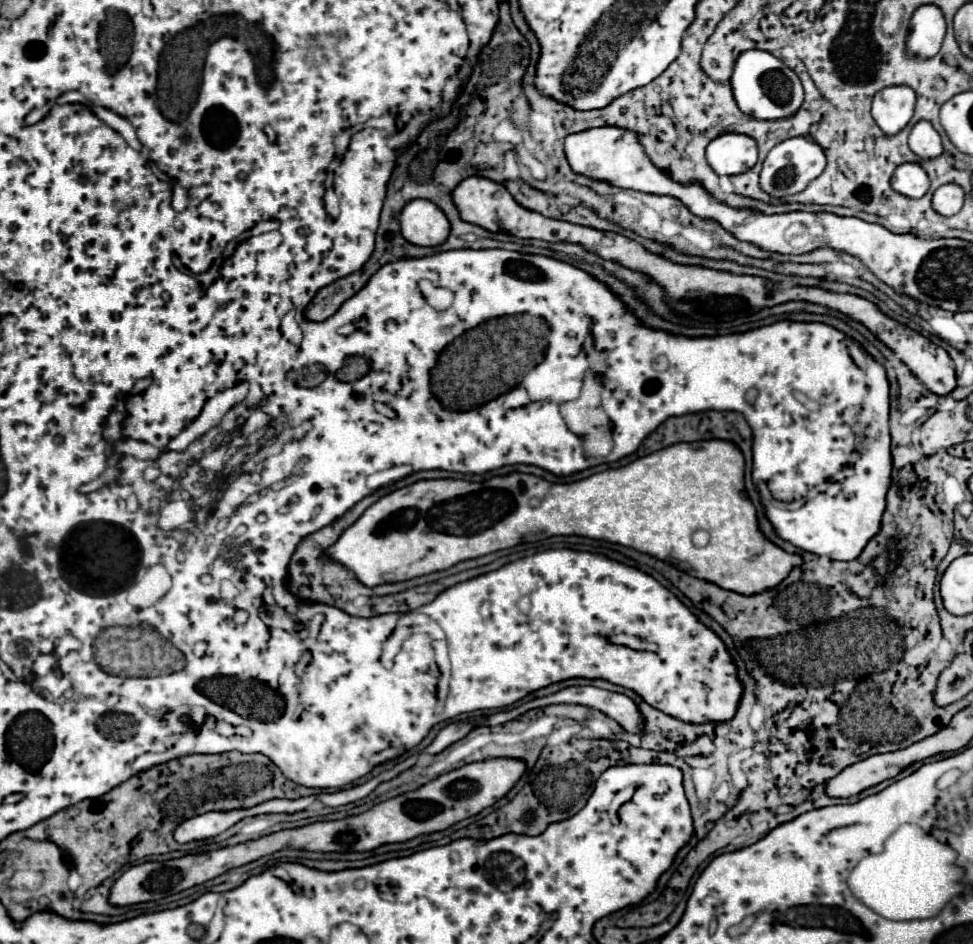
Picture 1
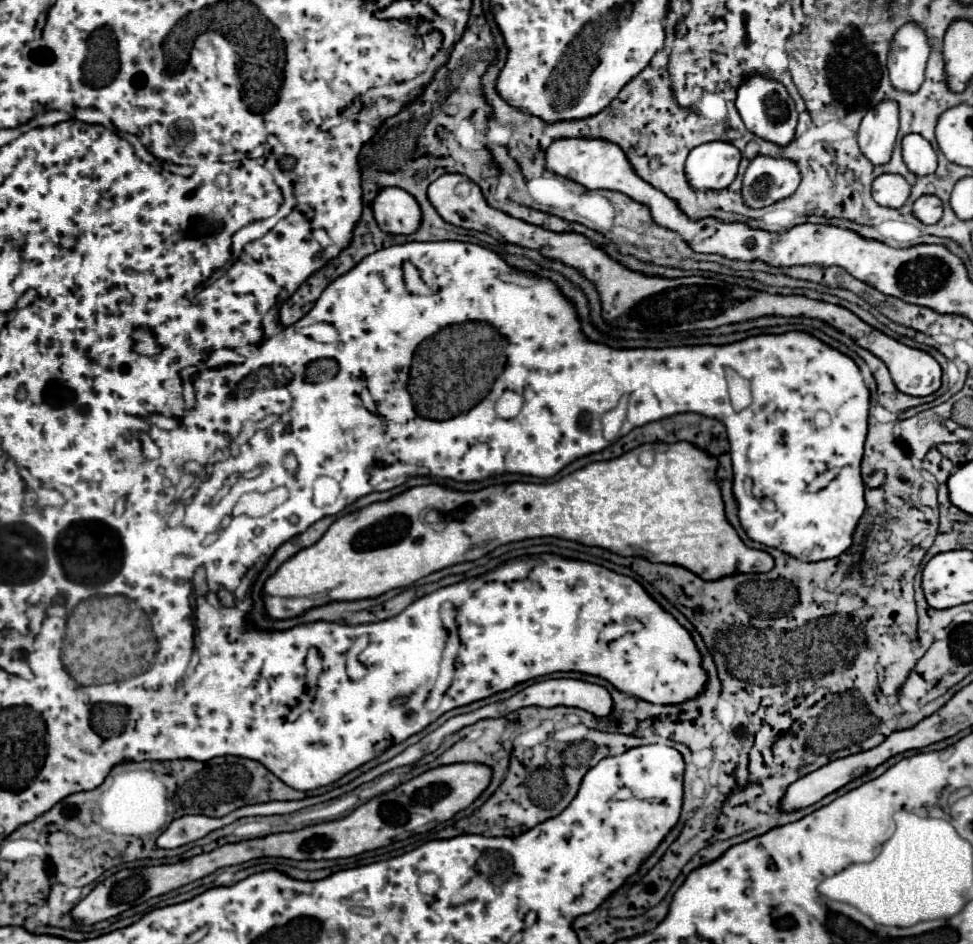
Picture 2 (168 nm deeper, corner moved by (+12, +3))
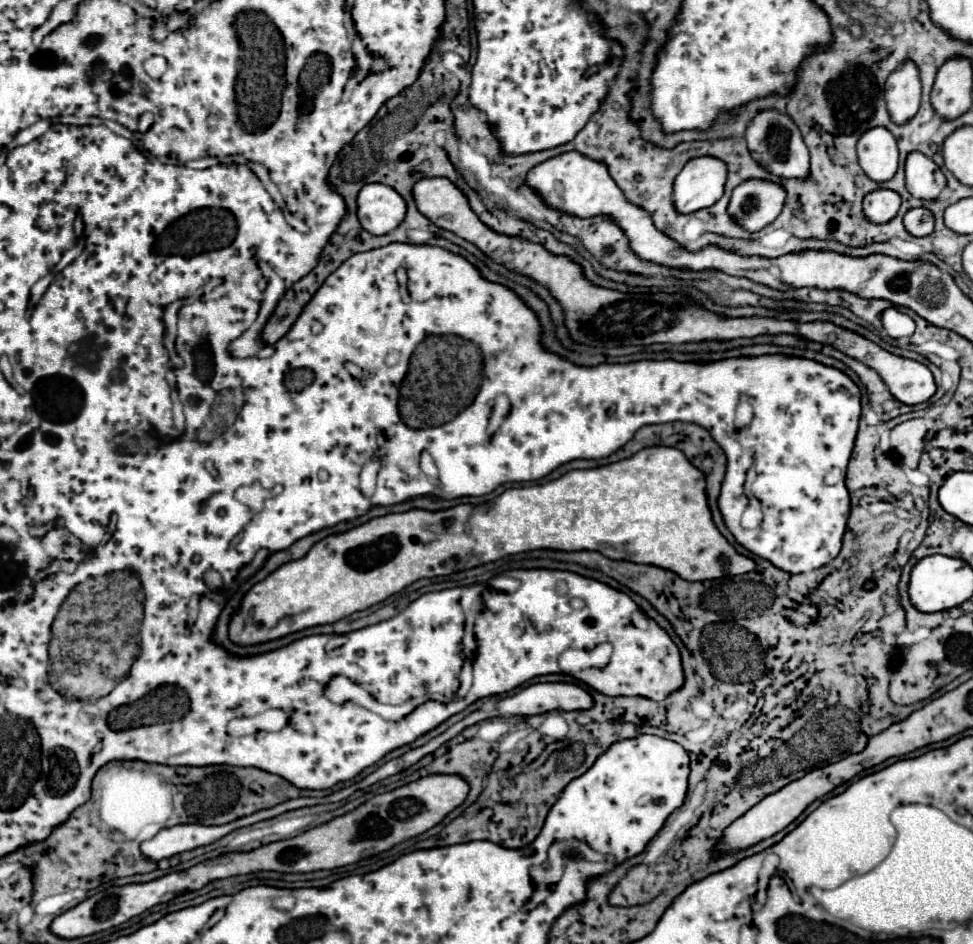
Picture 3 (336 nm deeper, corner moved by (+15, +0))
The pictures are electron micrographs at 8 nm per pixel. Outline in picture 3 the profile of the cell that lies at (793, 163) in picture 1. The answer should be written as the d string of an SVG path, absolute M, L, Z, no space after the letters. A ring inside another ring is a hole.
M746 179L734 189L728 213L748 231L760 231L780 215L784 199L786 189L780 183L766 179Z

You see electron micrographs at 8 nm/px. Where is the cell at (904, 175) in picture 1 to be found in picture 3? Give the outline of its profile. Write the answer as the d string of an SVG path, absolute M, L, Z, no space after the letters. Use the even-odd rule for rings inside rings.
M876 189L864 197L864 213L874 223L890 221L900 209L900 195L892 189Z

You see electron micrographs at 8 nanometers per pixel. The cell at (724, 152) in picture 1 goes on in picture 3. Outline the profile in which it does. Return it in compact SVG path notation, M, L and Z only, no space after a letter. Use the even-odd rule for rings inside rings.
M704 155L690 159L674 181L674 205L680 213L692 213L714 205L724 195L728 167L724 161Z

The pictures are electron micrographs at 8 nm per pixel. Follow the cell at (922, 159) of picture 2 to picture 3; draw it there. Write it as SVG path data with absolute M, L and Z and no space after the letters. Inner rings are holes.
M912 151L906 157L906 189L918 199L938 199L946 187L946 179L940 167L920 151Z

